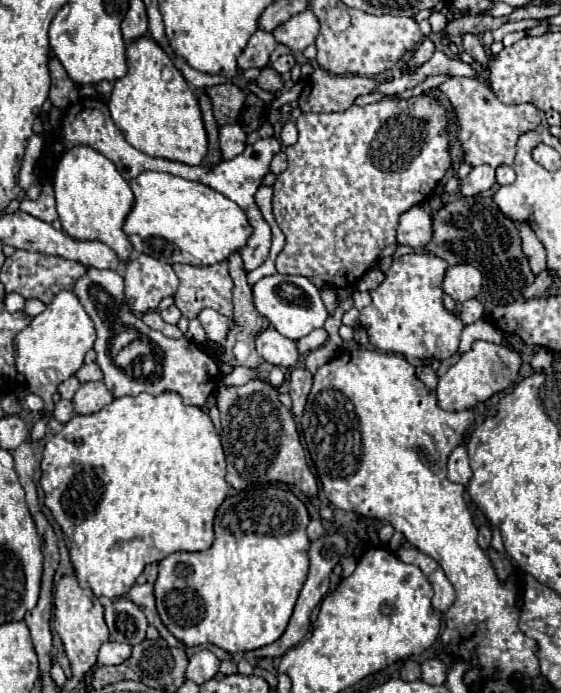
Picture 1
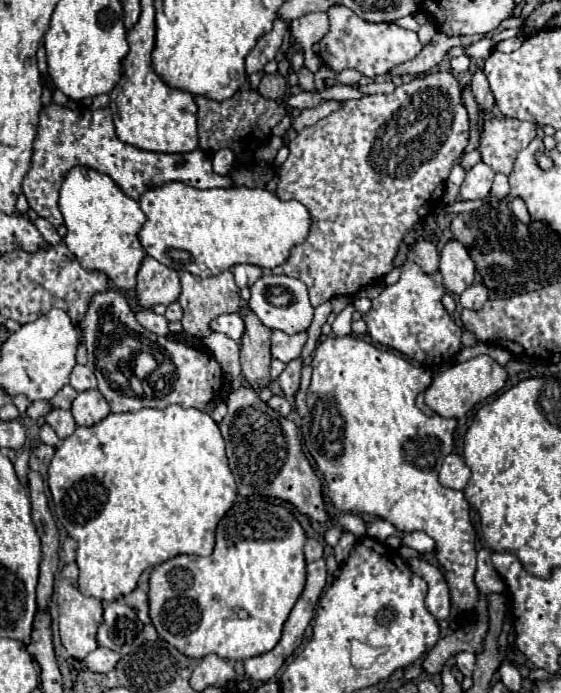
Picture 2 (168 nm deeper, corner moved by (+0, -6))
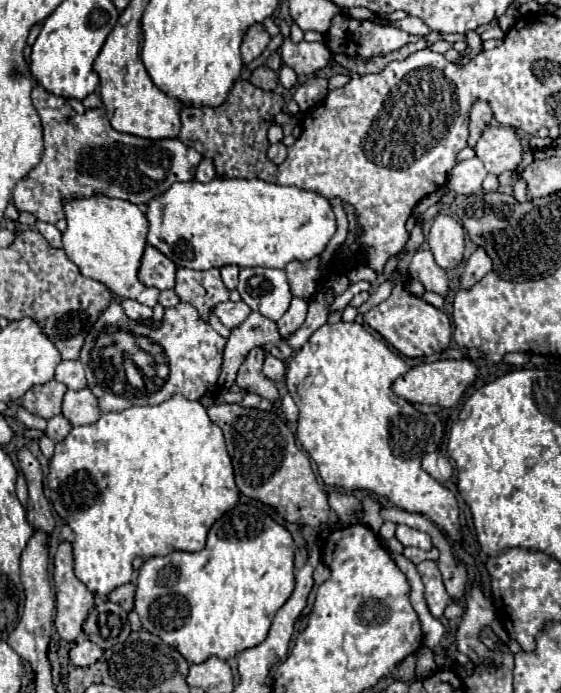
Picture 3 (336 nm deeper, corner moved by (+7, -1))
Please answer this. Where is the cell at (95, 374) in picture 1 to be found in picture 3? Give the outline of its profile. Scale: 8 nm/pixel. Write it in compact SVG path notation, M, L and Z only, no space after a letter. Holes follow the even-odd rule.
M64 360L56 368L56 380L66 384L70 390L82 390L86 388L84 368L78 360Z

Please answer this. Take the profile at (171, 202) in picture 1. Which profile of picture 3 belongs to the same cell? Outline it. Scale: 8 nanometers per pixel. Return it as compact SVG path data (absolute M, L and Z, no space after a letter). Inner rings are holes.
M230 178L212 182L174 182L166 192L154 196L148 202L146 218L150 222L148 244L160 250L176 266L192 270L222 268L226 264L236 266L262 266L262 268L284 268L292 260L308 260L324 252L328 240L336 232L334 212L330 202L316 192L300 190L296 186L278 186L260 178Z

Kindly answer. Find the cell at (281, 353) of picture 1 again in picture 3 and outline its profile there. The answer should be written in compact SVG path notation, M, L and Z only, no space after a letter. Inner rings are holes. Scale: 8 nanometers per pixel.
M294 298L292 306L288 308L288 314L284 314L284 318L280 318L280 322L276 322L282 340L292 336L304 324L306 312L308 312L308 302L304 302L302 298Z

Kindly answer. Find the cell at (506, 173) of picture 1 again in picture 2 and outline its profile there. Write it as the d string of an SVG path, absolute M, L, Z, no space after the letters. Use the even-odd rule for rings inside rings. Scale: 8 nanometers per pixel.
M503 173L495 175L491 195L495 195L497 199L505 199L509 195L509 179L507 179L507 175L503 175Z

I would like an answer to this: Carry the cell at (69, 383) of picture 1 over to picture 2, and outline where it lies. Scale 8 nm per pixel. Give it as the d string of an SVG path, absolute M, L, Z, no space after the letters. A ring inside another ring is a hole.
M65 385L53 399L49 399L53 409L71 409L73 399L77 397L77 391L71 385Z

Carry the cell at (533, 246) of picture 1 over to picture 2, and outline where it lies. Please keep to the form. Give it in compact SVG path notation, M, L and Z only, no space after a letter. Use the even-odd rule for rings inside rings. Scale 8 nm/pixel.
M515 197L513 201L511 201L511 209L513 209L513 213L515 213L515 217L521 221L521 223L529 223L531 219L529 219L529 213L527 213L527 207L525 207L525 203L523 203L523 199L519 199L519 197Z

